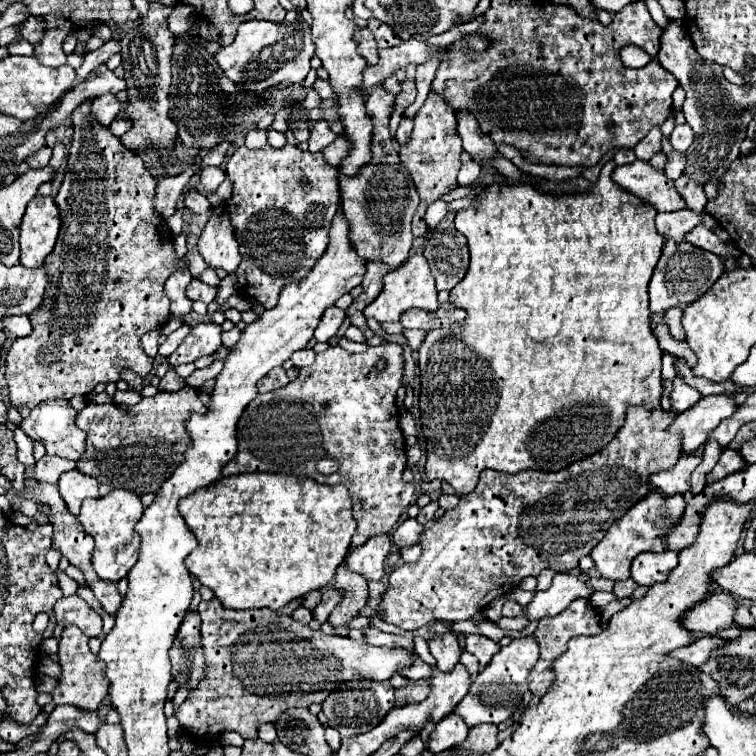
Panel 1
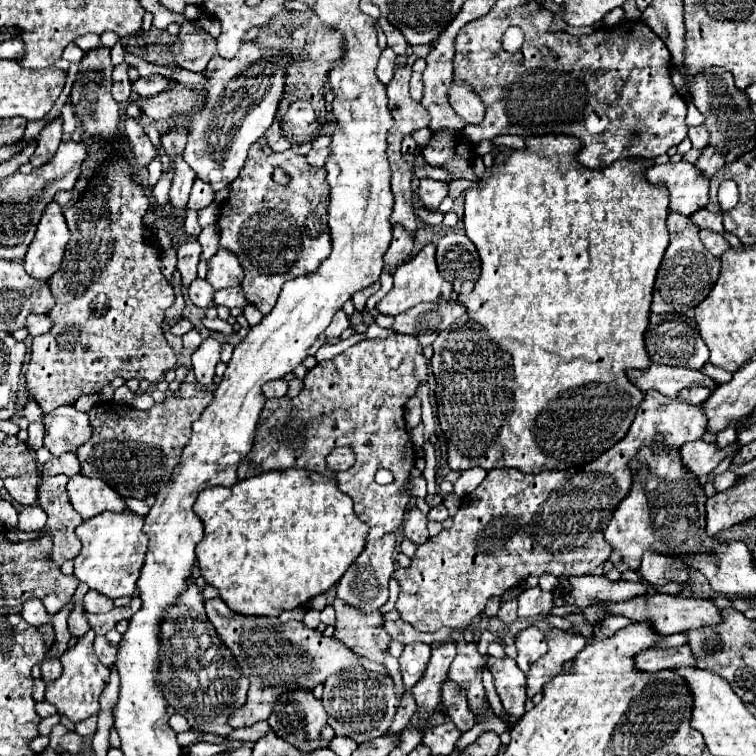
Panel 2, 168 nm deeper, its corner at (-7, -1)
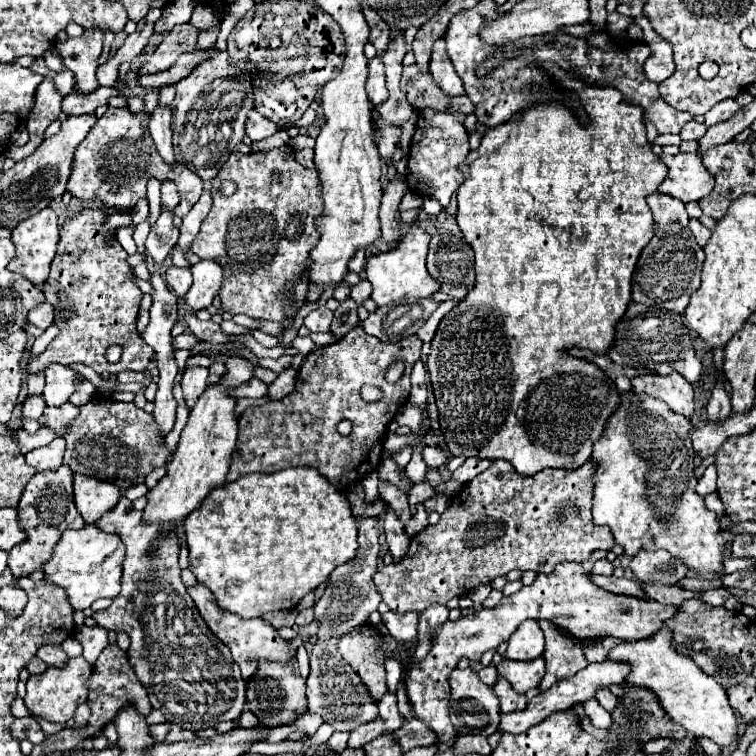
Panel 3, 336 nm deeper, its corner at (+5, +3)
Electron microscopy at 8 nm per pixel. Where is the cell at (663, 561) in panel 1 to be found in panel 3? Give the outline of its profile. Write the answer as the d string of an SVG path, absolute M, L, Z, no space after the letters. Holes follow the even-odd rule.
M640 551L632 557L630 569L644 583L678 583L688 573L688 567L674 561L666 551Z

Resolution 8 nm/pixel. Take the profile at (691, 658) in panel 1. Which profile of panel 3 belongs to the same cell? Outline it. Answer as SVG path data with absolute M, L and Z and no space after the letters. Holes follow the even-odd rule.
M606 659L604 663L590 663L586 669L578 671L574 677L568 677L568 679L562 679L562 681L554 683L548 691L544 691L544 693L536 695L534 699L530 699L530 703L528 703L528 707L526 707L524 711L516 711L516 713L502 715L500 725L498 725L498 731L500 731L500 733L512 733L512 735L524 733L524 731L530 729L532 725L544 721L548 715L552 715L552 713L556 713L556 711L570 709L574 703L582 703L584 699L594 697L596 689L600 689L600 687L610 687L610 685L614 685L614 683L618 683L618 685L624 683L624 679L626 679L628 673L630 673L630 669L628 669L628 665L624 665L624 663L616 663L616 661L608 661L608 659Z

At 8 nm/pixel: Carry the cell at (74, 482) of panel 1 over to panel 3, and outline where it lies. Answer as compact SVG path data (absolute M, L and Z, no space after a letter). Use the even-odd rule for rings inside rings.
M76 475L74 477L74 499L80 515L86 523L96 523L108 509L114 509L122 491L106 481L96 481L94 477Z

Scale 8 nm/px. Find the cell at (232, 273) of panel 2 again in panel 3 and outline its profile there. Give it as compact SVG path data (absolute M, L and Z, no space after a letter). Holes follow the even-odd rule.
M200 261L192 267L194 283L184 295L184 303L192 311L200 311L212 305L218 289L222 285L222 267L216 261Z

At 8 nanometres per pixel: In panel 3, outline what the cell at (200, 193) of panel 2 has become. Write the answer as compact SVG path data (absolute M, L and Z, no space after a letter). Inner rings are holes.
M108 107L108 111L98 119L96 127L88 133L82 145L76 147L72 173L66 189L72 193L72 197L88 201L100 209L132 211L140 199L146 199L148 179L154 177L158 181L174 181L180 193L180 205L174 209L174 213L178 217L184 217L202 193L202 179L196 173L192 173L186 165L180 163L170 165L158 155L152 137L146 135L142 129L144 117L146 109L132 113L128 107L126 109Z

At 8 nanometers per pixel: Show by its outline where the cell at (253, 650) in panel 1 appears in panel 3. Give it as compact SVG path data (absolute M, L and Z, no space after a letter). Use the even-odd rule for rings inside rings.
M198 583L198 585L194 585L194 587L188 587L188 593L190 593L190 597L194 599L194 605L196 605L196 609L200 611L202 619L206 621L206 625L210 627L210 631L232 651L234 661L236 661L236 663L240 665L240 669L242 669L244 681L250 681L252 673L256 671L256 661L260 661L260 659L278 661L278 663L288 663L288 661L292 661L294 653L290 651L288 641L282 639L282 637L278 635L278 631L276 631L270 623L266 623L264 619L242 619L242 617L236 617L234 613L228 613L226 609L220 609L218 603L214 601L212 591L210 591L206 585L202 585L202 583Z

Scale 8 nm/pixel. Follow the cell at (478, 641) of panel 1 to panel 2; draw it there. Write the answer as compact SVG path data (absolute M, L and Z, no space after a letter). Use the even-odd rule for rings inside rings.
M486 655L486 665L494 677L494 685L502 699L504 711L508 715L522 717L526 701L526 675L518 669L516 661L510 657L500 659Z

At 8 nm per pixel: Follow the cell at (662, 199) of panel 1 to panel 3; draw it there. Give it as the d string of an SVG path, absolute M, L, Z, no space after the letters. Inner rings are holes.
M678 153L674 157L662 155L662 163L668 167L668 175L658 189L660 193L690 203L706 197L712 191L714 177L702 165L702 157L698 153Z

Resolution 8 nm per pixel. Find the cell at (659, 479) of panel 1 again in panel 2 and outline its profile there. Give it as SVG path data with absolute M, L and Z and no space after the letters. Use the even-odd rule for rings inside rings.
M692 441L688 445L682 445L680 459L684 469L694 473L696 477L708 475L728 453L738 449L736 445L728 445L726 449L718 449L716 443L704 443L704 441Z

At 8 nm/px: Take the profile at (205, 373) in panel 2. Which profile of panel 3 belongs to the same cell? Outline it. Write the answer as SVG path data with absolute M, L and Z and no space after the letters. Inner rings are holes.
M192 367L192 369L184 371L180 387L182 387L184 401L186 401L188 409L192 409L196 405L198 397L204 393L206 377L208 377L208 369L204 369L204 367Z

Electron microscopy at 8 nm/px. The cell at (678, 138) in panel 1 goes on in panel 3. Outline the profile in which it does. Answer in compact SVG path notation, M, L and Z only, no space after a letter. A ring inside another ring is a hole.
M690 121L690 123L686 123L686 125L682 127L680 137L682 137L684 141L686 141L686 139L694 139L694 141L698 141L698 139L702 139L704 133L706 133L706 125L704 125L704 123Z

